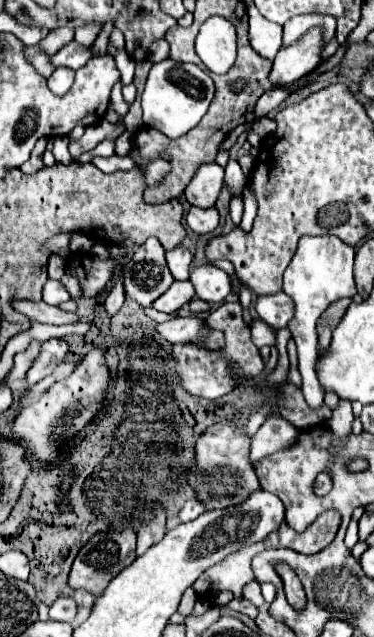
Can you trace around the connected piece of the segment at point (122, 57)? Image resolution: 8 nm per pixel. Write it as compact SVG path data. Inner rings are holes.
M108 44L108 52L116 58L116 64L118 64L118 70L120 70L120 74L122 74L122 84L124 86L128 86L130 82L132 82L132 78L134 78L134 66L136 66L136 62L126 54L126 50L114 50L110 44Z

